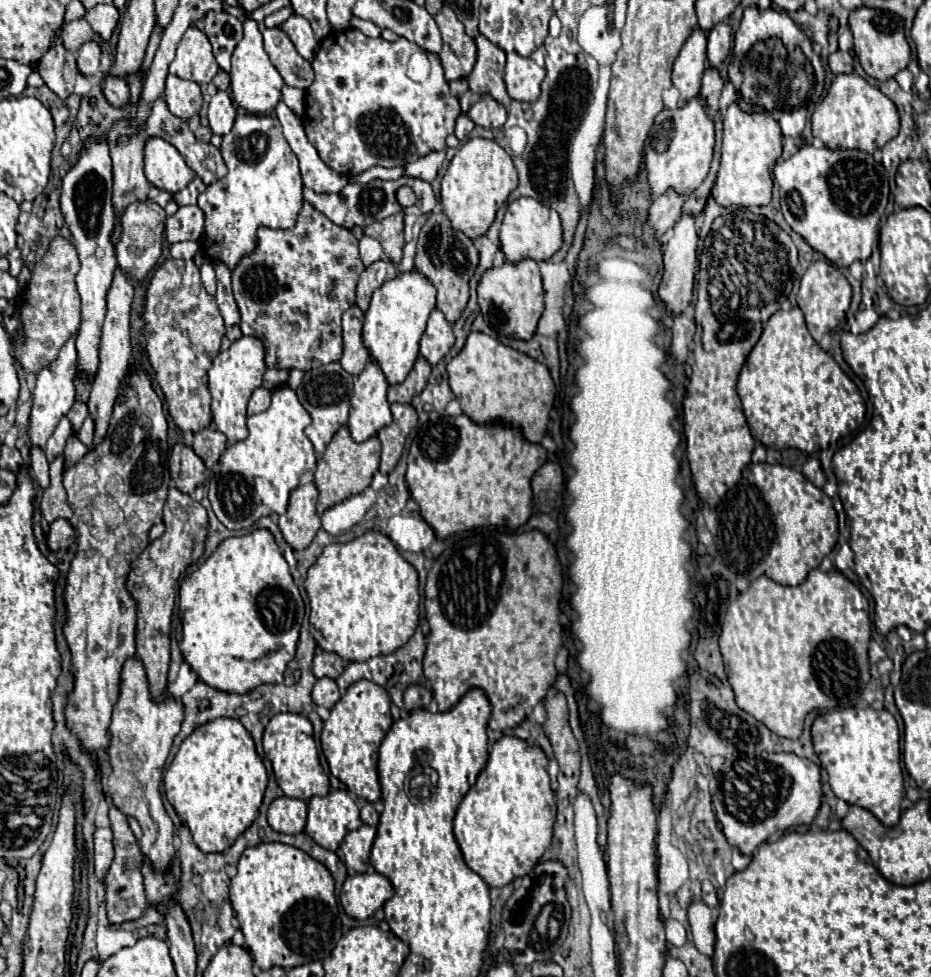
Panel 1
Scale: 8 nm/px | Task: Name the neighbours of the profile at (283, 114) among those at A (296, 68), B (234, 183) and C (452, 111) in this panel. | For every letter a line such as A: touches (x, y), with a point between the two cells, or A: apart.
A: apart
B: touches (291, 149)
C: touches (317, 151)

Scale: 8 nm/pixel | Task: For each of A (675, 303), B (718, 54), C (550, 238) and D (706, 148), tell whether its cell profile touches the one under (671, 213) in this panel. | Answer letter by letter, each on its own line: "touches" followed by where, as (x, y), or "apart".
A: touches (676, 221)
B: apart
C: apart
D: touches (668, 189)

